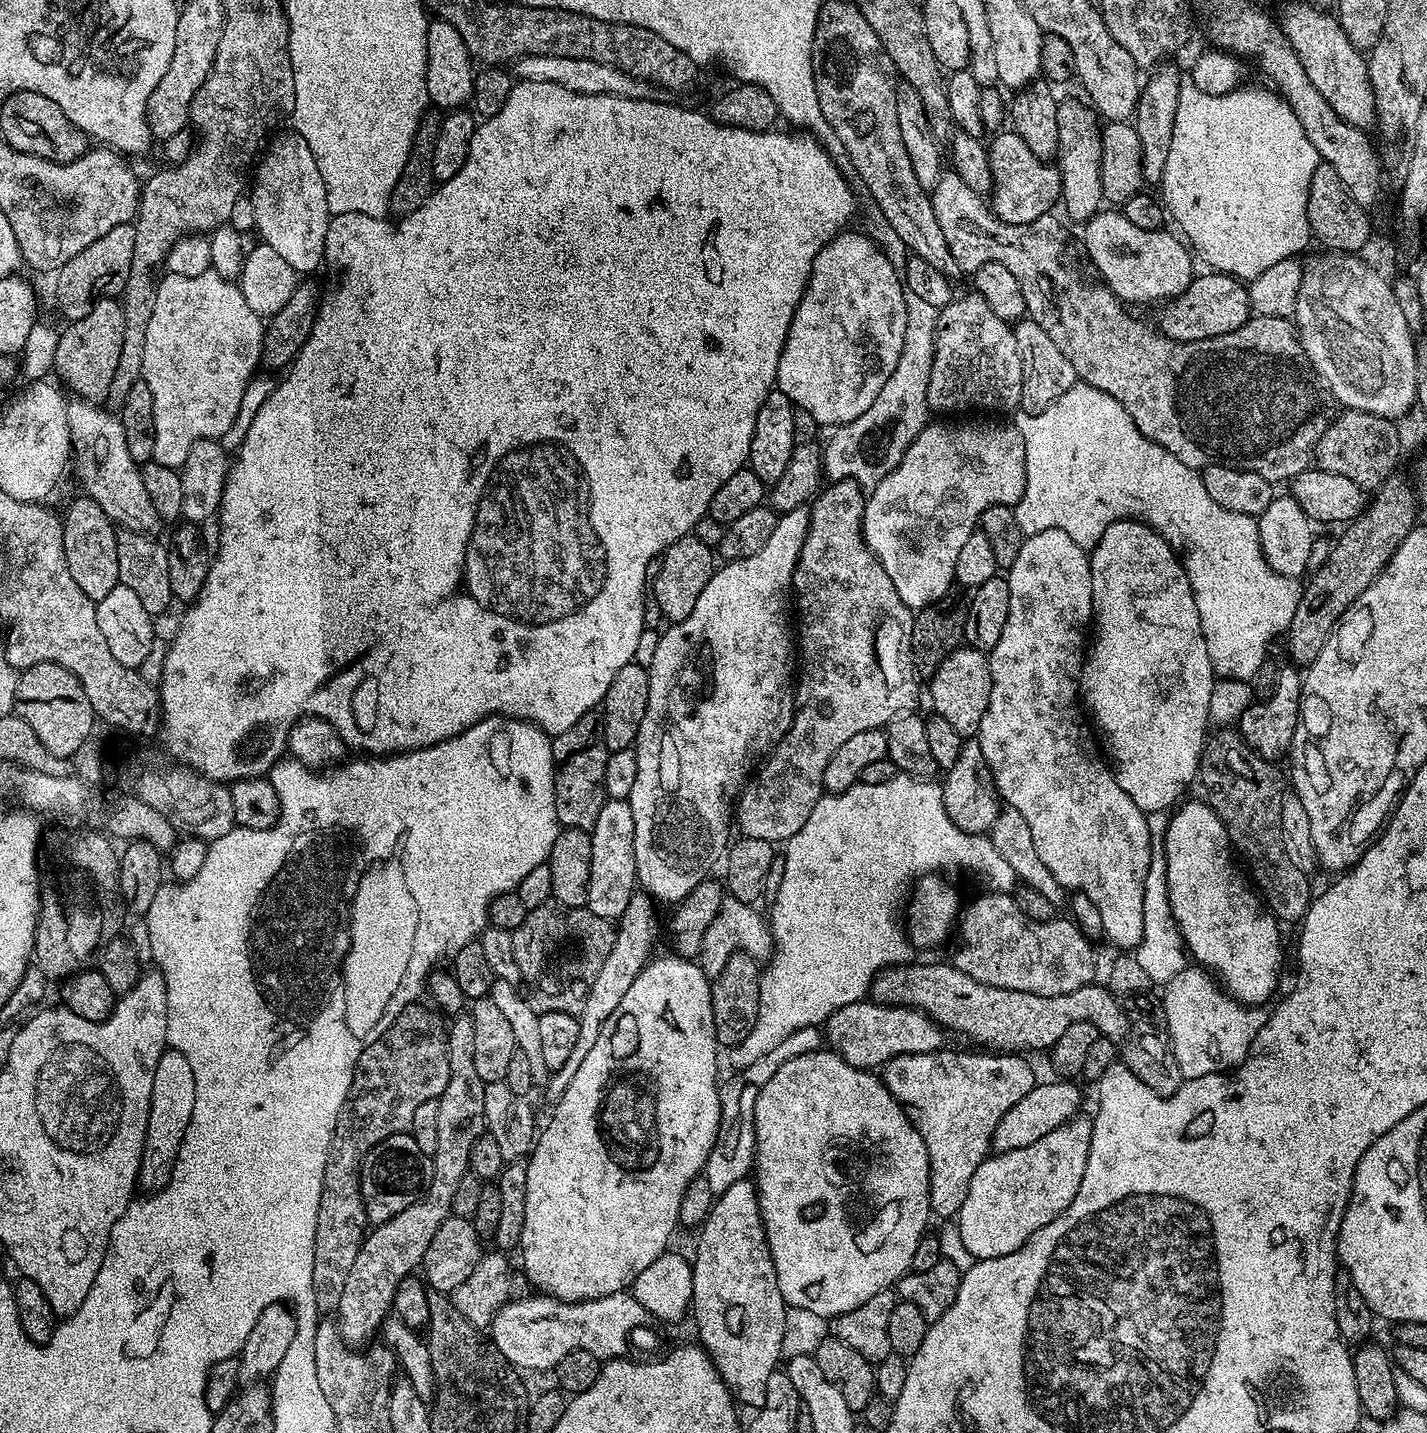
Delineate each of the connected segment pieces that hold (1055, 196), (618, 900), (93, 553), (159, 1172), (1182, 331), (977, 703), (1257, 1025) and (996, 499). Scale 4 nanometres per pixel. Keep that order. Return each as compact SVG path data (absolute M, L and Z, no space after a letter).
M1001 130L991 137L988 157L992 167L990 207L1002 222L1029 224L1049 215L1061 203L1060 170L1055 163L1040 160L1014 130Z
M605 799L602 811L598 813L598 822L594 822L590 831L590 894L586 906L598 914L598 918L616 922L622 914L626 914L626 905L638 891L634 858L634 810L630 810L627 800Z
M87 494L80 497L62 512L64 521L64 553L66 554L66 566L70 566L70 575L74 582L82 589L86 598L98 601L106 598L110 590L114 590L120 583L118 574L118 542L116 541L117 525Z
M171 1050L159 1053L155 1060L148 1125L138 1177L139 1187L152 1188L151 1190L159 1190L168 1185L174 1162L178 1158L178 1150L182 1146L182 1138L186 1134L186 1126L190 1126L190 1114L194 1114L194 1070L190 1070L190 1062L186 1062L182 1054Z
M1215 270L1209 276L1197 275L1183 294L1173 296L1168 308L1160 316L1158 328L1163 335L1178 342L1194 342L1214 338L1222 334L1230 334L1230 330L1238 330L1253 315L1252 300L1248 296L1248 288L1235 276L1226 276Z
M958 647L945 658L942 666L938 666L929 684L932 685L926 688L926 692L932 695L931 711L946 718L946 722L950 722L950 726L954 726L960 736L975 737L982 726L982 714L986 714L986 706L990 706L992 679L988 656L977 648Z
M1189 966L1182 970L1182 974L1174 974L1174 978L1163 985L1162 999L1163 1027L1172 1043L1174 1058L1178 1058L1178 1070L1182 1070L1185 1080L1215 1072L1231 1072L1240 1067L1245 1058L1252 1055L1254 1038L1269 1018L1263 1007L1233 1000L1212 973L1199 966Z
M930 422L914 438L914 442L906 450L902 462L886 478L882 478L876 483L876 487L871 489L870 495L864 501L864 540L868 543L868 548L878 558L878 562L890 574L890 582L894 582L894 590L898 590L898 598L913 610L919 610L928 604L939 604L949 595L948 587L953 587L956 578L956 567L958 566L958 554L962 550L962 542L966 542L977 531L980 523L980 515L986 509L995 504L1007 504L1015 506L1022 498L1024 487L1026 486L1026 446L1022 442L1022 434L1017 430L1015 423L1008 424L936 424Z

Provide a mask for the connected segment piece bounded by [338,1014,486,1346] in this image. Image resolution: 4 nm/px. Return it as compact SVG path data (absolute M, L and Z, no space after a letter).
M468 1014L453 1015L451 1020L446 1028L450 1082L446 1082L446 1090L438 1100L438 1146L436 1153L430 1157L428 1186L413 1204L402 1210L402 1214L394 1214L394 1218L375 1225L365 1235L358 1258L354 1258L354 1266L346 1278L346 1290L342 1290L338 1327L340 1337L353 1346L367 1345L373 1339L371 1336L383 1329L398 1282L413 1275L423 1265L426 1250L430 1250L430 1242L434 1234L438 1234L438 1226L452 1215L454 1193L458 1191L462 1178L469 1175L470 1149L486 1131L485 1083L478 1078L478 1070L474 1066L474 1022Z

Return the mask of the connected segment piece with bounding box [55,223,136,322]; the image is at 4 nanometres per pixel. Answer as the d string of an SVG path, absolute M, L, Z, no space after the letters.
M131 223L114 226L114 230L106 230L102 238L94 238L86 250L74 254L70 262L63 264L55 273L56 300L60 303L60 312L65 321L86 318L92 305L97 300L116 298L126 286L126 278L130 278L130 262L134 262L134 238L136 229Z

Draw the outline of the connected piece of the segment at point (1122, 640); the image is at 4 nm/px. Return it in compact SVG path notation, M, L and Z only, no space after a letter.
M1119 520L1106 526L1106 532L1102 534L1102 538L1098 538L1095 548L1091 549L1090 552L1090 578L1092 579L1092 624L1094 631L1090 636L1090 647L1086 652L1084 667L1081 668L1078 677L1082 704L1090 713L1091 723L1094 725L1103 747L1105 744L1109 754L1112 755L1113 761L1111 760L1111 763L1114 765L1118 786L1122 786L1122 790L1126 790L1126 794L1130 794L1130 798L1134 798L1134 806L1138 806L1146 814L1162 812L1171 809L1185 795L1183 792L1187 790L1188 783L1191 780L1193 783L1197 779L1200 771L1200 755L1204 749L1204 741L1210 732L1208 718L1210 714L1210 690L1214 690L1217 677L1213 673L1210 654L1206 650L1206 638L1202 634L1202 622L1198 618L1198 606L1194 602L1194 590L1190 586L1190 578L1186 574L1180 557L1176 555L1176 551L1165 542L1164 537L1159 536L1143 520Z

